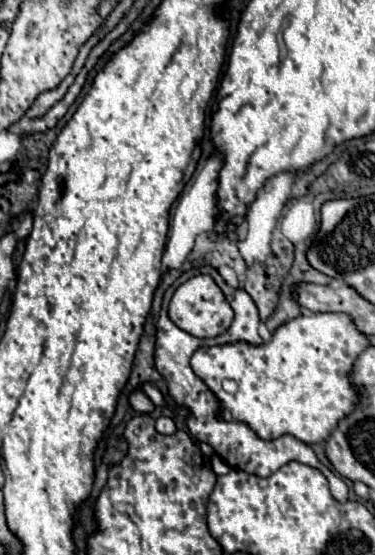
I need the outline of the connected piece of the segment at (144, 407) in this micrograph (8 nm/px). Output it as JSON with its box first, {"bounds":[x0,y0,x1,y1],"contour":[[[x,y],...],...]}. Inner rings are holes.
{"bounds":[127,390,153,412],"contour":[[[141,390],[131,392],[127,400],[129,400],[131,408],[137,410],[137,412],[153,412],[153,404],[151,404],[151,400],[149,400]]]}

